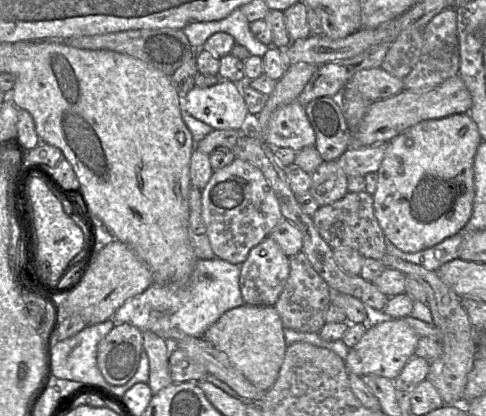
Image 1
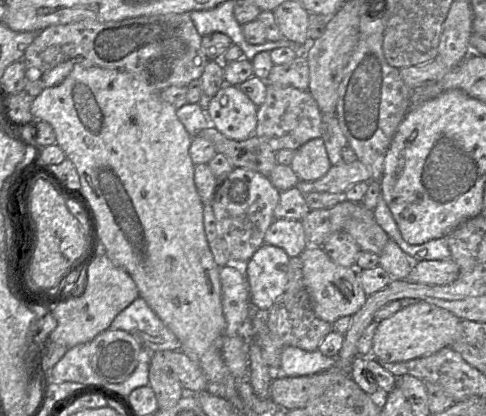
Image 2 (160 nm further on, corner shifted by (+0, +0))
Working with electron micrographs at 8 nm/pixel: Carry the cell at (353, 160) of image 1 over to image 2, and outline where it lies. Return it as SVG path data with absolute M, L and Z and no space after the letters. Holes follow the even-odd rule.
M356 159L348 164L332 165L323 177L313 182L299 181L296 188L304 195L311 192L344 194L354 184L370 181L372 180L368 168Z

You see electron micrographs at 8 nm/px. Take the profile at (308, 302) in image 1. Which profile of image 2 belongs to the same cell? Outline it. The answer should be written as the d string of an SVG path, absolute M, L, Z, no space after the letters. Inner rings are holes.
M300 256L289 259L288 283L285 291L264 314L271 335L283 348L293 346L308 352L316 351L326 335L332 331L332 325L318 318L313 310L304 284L303 263Z

